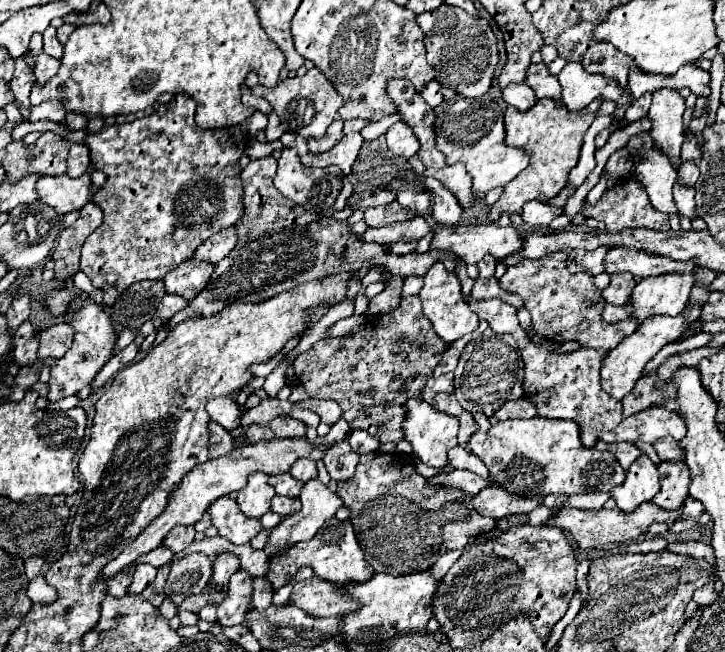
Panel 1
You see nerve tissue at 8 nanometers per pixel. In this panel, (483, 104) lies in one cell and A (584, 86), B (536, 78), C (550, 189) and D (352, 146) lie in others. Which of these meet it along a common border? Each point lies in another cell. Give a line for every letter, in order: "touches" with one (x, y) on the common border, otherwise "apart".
A: apart
B: apart
C: touches (515, 146)
D: apart

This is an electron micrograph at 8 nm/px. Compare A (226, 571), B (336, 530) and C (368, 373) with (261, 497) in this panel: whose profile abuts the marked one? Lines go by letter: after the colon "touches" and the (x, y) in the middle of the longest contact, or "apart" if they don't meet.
A: apart
B: apart
C: apart

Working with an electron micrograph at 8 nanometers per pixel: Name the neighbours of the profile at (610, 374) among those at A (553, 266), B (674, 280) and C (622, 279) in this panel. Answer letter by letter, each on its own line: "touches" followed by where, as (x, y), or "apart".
A: touches (624, 338)
B: touches (663, 314)
C: apart

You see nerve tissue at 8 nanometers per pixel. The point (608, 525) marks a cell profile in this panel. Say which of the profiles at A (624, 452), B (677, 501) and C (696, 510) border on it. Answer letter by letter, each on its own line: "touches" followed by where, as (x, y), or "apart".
A: apart
B: touches (664, 508)
C: touches (678, 516)

